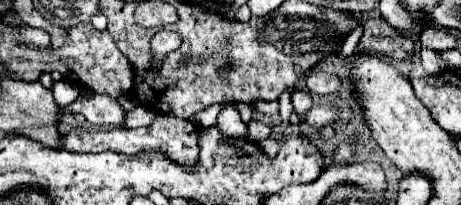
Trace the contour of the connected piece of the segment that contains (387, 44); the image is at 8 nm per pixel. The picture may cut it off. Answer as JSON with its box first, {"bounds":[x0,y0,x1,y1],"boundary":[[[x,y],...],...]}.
{"bounds":[356,19,414,61],"boundary":[[[368,19],[364,23],[364,35],[356,47],[356,53],[380,53],[390,59],[406,61],[414,55],[414,41],[396,33],[386,21]]]}

